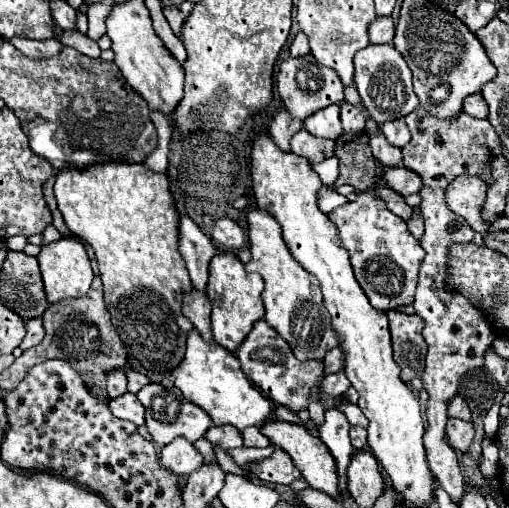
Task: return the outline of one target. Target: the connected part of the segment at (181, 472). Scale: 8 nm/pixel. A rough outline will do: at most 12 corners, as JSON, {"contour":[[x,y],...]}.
{"contour":[[179,437],[163,447],[161,465],[187,477],[203,455]]}

